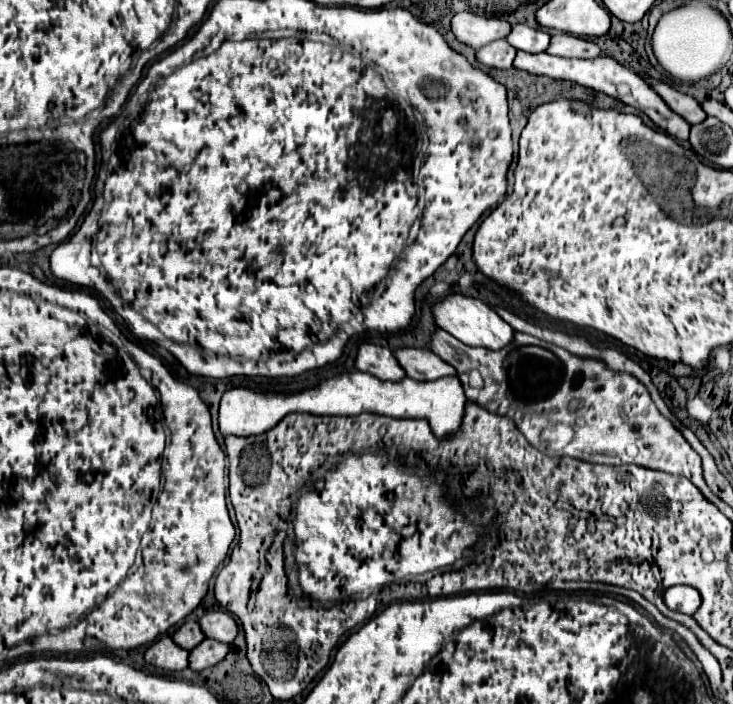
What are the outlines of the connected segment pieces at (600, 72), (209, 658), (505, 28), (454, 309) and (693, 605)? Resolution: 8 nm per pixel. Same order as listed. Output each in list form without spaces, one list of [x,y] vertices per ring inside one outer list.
[[[516,52],[514,58],[514,68],[536,74],[536,76],[548,76],[548,78],[556,78],[556,80],[570,80],[576,82],[580,86],[592,88],[594,92],[602,92],[608,94],[632,108],[638,108],[640,112],[644,112],[658,128],[662,128],[664,132],[668,132],[670,136],[678,138],[678,140],[688,140],[690,136],[690,124],[678,116],[674,110],[668,108],[668,104],[658,96],[658,92],[654,92],[640,76],[636,76],[632,70],[620,66],[616,60],[612,58],[594,58],[594,60],[570,60],[570,58],[556,58],[550,56],[546,52],[542,54],[526,54],[526,52]]]
[[[206,638],[194,650],[190,650],[190,660],[188,660],[190,664],[188,664],[188,668],[196,670],[196,672],[204,670],[204,668],[212,668],[212,666],[216,666],[218,662],[224,660],[228,650],[230,650],[228,644],[222,644],[218,640]]]
[[[458,12],[452,16],[450,28],[458,42],[472,46],[474,50],[482,48],[484,44],[490,44],[494,40],[506,38],[512,26],[506,20],[500,18],[482,18],[470,12]]]
[[[450,294],[444,300],[432,304],[432,314],[436,324],[456,336],[460,342],[468,346],[482,346],[488,350],[500,350],[514,338],[514,330],[510,324],[506,324],[490,306],[486,306],[482,300],[464,296],[464,294]]]
[[[674,586],[664,592],[664,604],[674,612],[692,616],[700,606],[700,596],[698,596],[698,590],[690,586]]]

